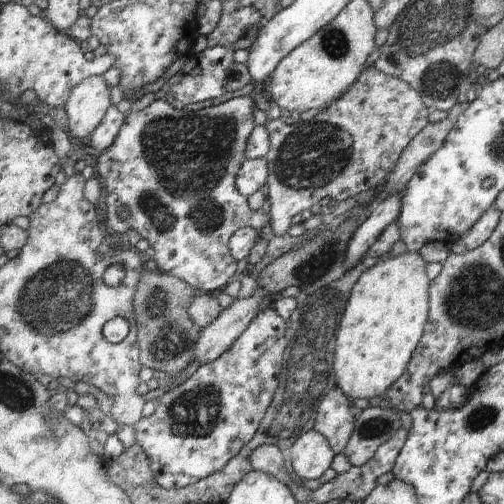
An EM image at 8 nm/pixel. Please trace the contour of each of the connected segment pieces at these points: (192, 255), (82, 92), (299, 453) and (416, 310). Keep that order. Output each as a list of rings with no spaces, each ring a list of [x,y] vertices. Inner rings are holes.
[[[258,89],[250,95],[233,98],[218,106],[212,106],[190,113],[184,109],[177,110],[177,108],[173,108],[169,102],[166,102],[164,99],[159,99],[143,110],[128,115],[119,136],[117,136],[116,142],[107,151],[102,152],[98,160],[98,165],[96,166],[96,176],[107,191],[105,202],[107,206],[108,224],[116,232],[116,235],[119,238],[124,238],[126,232],[135,230],[140,234],[141,238],[148,241],[153,251],[155,251],[153,257],[158,269],[162,272],[167,272],[167,274],[173,274],[178,278],[184,279],[185,282],[191,284],[191,286],[201,290],[201,293],[209,293],[213,292],[213,290],[219,291],[219,288],[223,288],[225,284],[230,284],[229,280],[231,280],[231,276],[233,276],[233,272],[235,272],[235,260],[233,260],[229,254],[227,244],[229,238],[236,233],[237,228],[247,227],[252,230],[257,230],[257,228],[263,228],[265,224],[269,224],[269,218],[261,209],[258,209],[257,212],[253,212],[253,210],[247,206],[247,200],[245,200],[243,195],[240,195],[240,192],[236,189],[236,179],[233,178],[233,174],[225,172],[225,170],[237,170],[246,160],[244,157],[244,147],[247,145],[249,134],[252,133],[253,129],[253,116],[251,116],[253,110],[255,110],[255,104],[253,104],[253,100],[251,100],[253,96],[260,96],[263,101],[266,99],[262,90]],[[123,207],[127,207],[127,215],[126,218],[122,220],[121,216],[119,216],[119,209]]]
[[[103,76],[87,78],[72,91],[66,111],[67,132],[77,141],[88,141],[111,108],[111,87]]]
[[[313,429],[301,434],[289,448],[291,468],[301,481],[319,479],[335,455],[327,440]]]
[[[412,251],[399,256],[381,257],[370,262],[368,269],[353,284],[334,337],[332,359],[334,385],[345,398],[365,400],[381,397],[405,372],[405,366],[423,335],[427,317],[429,281],[425,275],[425,265],[421,256]]]

